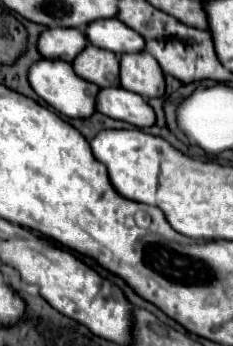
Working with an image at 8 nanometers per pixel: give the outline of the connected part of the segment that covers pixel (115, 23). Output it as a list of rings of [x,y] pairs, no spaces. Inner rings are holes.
[[[103,18],[103,20],[89,22],[83,32],[85,32],[85,38],[89,44],[109,50],[113,54],[141,52],[143,44],[145,44],[137,32],[129,30],[117,18]]]

